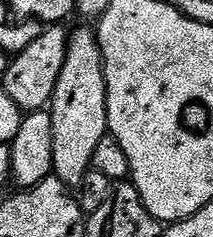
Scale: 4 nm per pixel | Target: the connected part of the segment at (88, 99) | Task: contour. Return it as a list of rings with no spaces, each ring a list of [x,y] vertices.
[[[83,24],[80,30],[72,29],[67,39],[67,55],[65,68],[61,68],[61,76],[57,76],[57,88],[51,97],[49,113],[53,132],[51,133],[50,165],[54,177],[62,180],[68,188],[78,188],[81,180],[85,180],[85,172],[91,169],[91,157],[97,152],[97,144],[108,137],[107,128],[107,85],[105,84],[105,68],[99,47],[99,35],[90,25]]]

